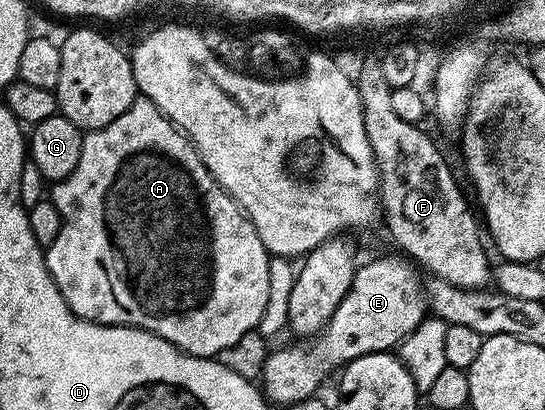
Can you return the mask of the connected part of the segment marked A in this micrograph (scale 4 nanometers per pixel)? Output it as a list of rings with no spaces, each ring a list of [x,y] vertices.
[[[145,98],[135,99],[132,106],[128,106],[128,110],[124,110],[124,114],[120,114],[120,118],[116,118],[112,122],[108,122],[108,126],[103,128],[95,128],[87,131],[82,137],[82,149],[80,150],[80,162],[76,162],[76,170],[72,170],[72,174],[68,178],[57,181],[53,185],[54,188],[49,189],[48,199],[56,206],[56,210],[60,212],[62,225],[60,232],[56,234],[56,242],[52,242],[45,249],[46,253],[46,268],[52,274],[52,278],[56,282],[56,286],[60,290],[60,294],[64,294],[64,302],[71,308],[74,313],[80,318],[91,320],[97,324],[119,324],[125,328],[143,328],[152,334],[156,334],[160,338],[164,338],[168,342],[172,342],[172,346],[176,346],[182,352],[188,353],[190,356],[204,356],[207,358],[217,358],[220,350],[225,350],[228,346],[233,346],[239,338],[244,338],[244,334],[255,331],[259,327],[258,323],[268,316],[266,307],[268,306],[268,266],[272,259],[269,252],[267,252],[264,242],[260,242],[260,234],[256,234],[256,226],[252,226],[252,222],[246,217],[246,213],[238,207],[235,200],[228,195],[219,184],[214,181],[214,175],[210,173],[204,166],[204,162],[198,157],[198,151],[190,143],[189,138],[186,137],[185,132],[174,127],[174,123],[167,118],[165,114],[155,106],[151,100]]]

